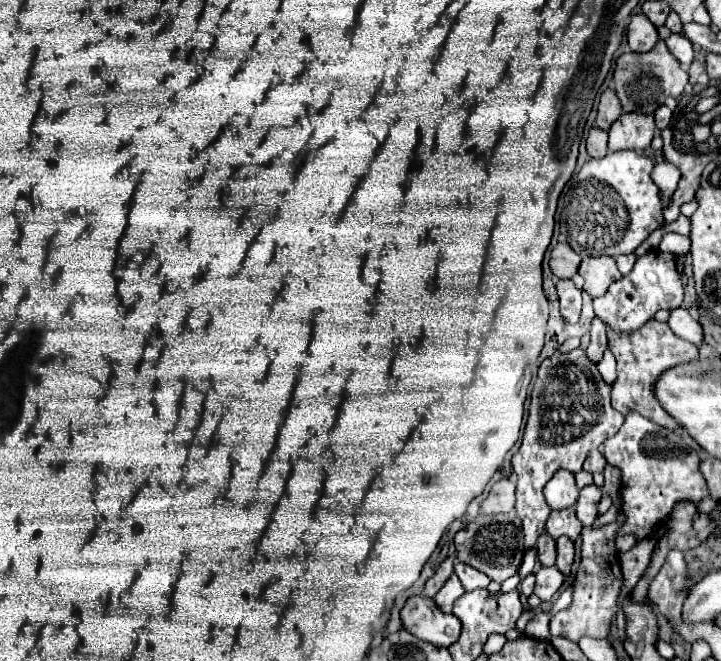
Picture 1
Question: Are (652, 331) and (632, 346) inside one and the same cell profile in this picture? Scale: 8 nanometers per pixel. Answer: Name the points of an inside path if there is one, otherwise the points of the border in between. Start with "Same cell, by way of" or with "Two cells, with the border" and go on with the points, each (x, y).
Same cell, by way of (637, 348)

